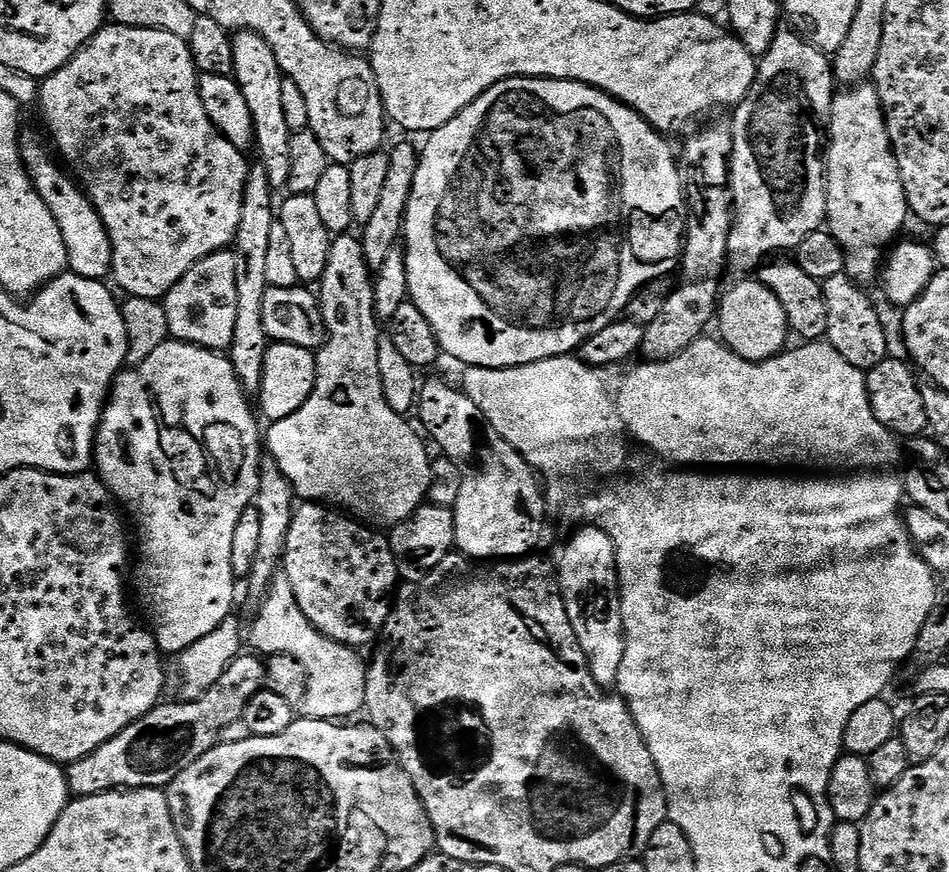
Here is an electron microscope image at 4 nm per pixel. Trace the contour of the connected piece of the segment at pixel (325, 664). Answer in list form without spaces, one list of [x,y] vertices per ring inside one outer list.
[[[283,574],[272,577],[272,584],[268,588],[268,595],[259,601],[260,609],[256,612],[256,621],[252,624],[252,629],[247,629],[246,640],[252,643],[251,651],[267,658],[274,654],[290,654],[302,662],[302,667],[306,669],[306,698],[302,705],[302,712],[305,717],[314,720],[331,720],[333,722],[343,721],[345,718],[352,718],[356,711],[364,708],[366,698],[366,667],[365,657],[360,657],[361,653],[355,648],[348,647],[347,644],[339,644],[324,635],[315,628],[302,614],[302,606],[298,606],[298,598],[294,598],[294,590],[290,587],[290,578]]]

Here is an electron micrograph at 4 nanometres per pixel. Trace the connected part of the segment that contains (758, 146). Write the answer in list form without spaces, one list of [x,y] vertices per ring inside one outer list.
[[[781,30],[777,32],[770,50],[759,57],[758,71],[754,86],[746,94],[746,98],[740,104],[735,105],[736,112],[730,117],[732,125],[732,159],[730,161],[730,183],[732,186],[732,202],[734,215],[732,229],[730,230],[730,242],[728,243],[728,264],[736,274],[748,274],[751,270],[759,269],[773,254],[784,254],[787,248],[796,248],[803,245],[810,238],[810,234],[821,231],[825,227],[828,211],[826,210],[826,194],[828,182],[826,179],[826,152],[822,147],[822,128],[816,125],[816,120],[827,122],[832,119],[832,97],[834,95],[834,77],[829,57],[820,49],[814,47],[809,40],[804,39],[795,30]]]

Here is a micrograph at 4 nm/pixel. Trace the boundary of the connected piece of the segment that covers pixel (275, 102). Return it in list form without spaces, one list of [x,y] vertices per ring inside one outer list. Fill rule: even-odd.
[[[240,30],[232,37],[234,46],[234,77],[237,86],[246,98],[246,106],[250,106],[250,118],[254,118],[254,145],[258,162],[266,170],[266,178],[270,178],[273,189],[285,187],[290,178],[290,138],[292,126],[286,122],[282,111],[282,82],[284,71],[278,66],[278,58],[274,58],[274,50],[266,46],[266,42],[258,34],[249,30]]]

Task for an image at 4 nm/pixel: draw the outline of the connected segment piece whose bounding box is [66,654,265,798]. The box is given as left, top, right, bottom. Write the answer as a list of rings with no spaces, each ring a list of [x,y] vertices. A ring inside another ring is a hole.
[[[256,654],[237,656],[226,674],[222,674],[202,698],[184,700],[180,704],[161,702],[150,714],[126,726],[122,734],[110,738],[110,742],[98,746],[98,750],[86,758],[67,765],[69,793],[79,798],[130,788],[164,788],[189,764],[216,747],[224,728],[244,718],[246,702],[263,687],[264,660]]]

